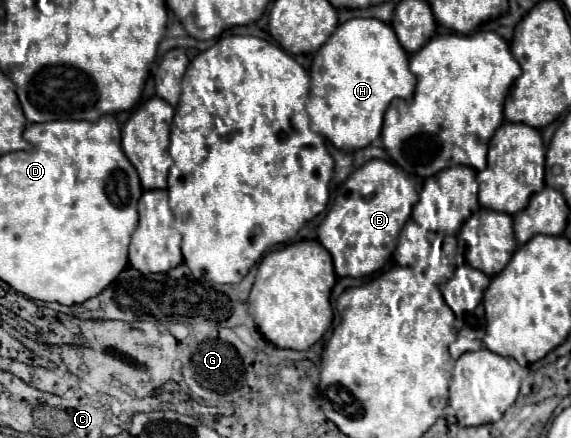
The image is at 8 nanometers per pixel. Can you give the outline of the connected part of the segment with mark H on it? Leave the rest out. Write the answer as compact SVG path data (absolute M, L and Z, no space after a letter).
M352 18L342 24L318 50L310 78L310 128L344 152L364 148L376 140L388 104L394 98L408 100L416 86L416 76L408 70L408 54L400 48L396 32L390 24L374 18Z

